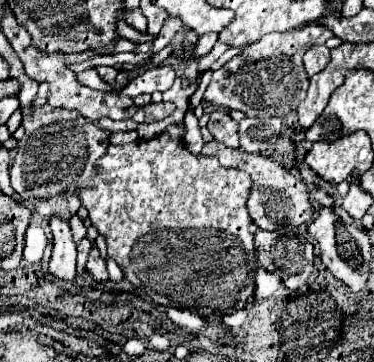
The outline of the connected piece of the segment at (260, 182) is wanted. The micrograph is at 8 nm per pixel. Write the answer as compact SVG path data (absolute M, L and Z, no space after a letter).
M218 141L206 143L202 149L202 155L216 155L222 167L240 169L252 177L254 187L248 199L248 211L252 213L252 219L260 229L278 231L282 227L298 227L302 223L312 221L314 207L310 203L308 185L304 185L304 181L300 181L298 177L290 175L282 165L278 165L270 157L264 157L262 153L246 153L240 149L228 149L226 145L220 145Z

